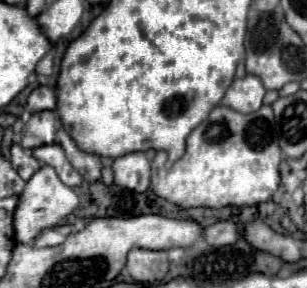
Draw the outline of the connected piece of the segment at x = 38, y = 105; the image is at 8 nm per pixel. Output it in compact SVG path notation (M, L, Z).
M41 85L37 89L33 89L33 93L29 95L27 99L27 105L25 105L25 119L37 111L45 111L45 109L55 109L57 107L57 91L53 87L47 87L47 85Z

